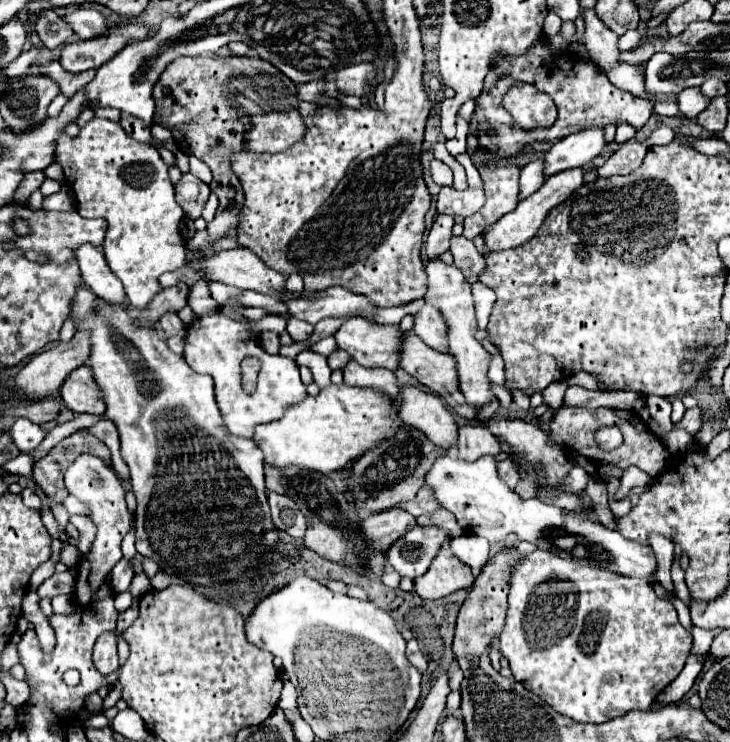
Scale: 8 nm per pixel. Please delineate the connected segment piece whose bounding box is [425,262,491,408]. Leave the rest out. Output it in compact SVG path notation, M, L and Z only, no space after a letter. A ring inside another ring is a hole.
M429 262L427 276L429 276L429 290L427 290L425 302L439 308L449 324L449 348L457 360L461 392L469 404L483 408L485 404L489 404L489 396L491 396L491 384L487 378L487 368L489 368L491 356L481 346L481 342L477 342L473 336L477 330L477 318L475 318L475 302L473 302L473 294L471 294L471 284L465 280L465 276L461 274L461 270L455 264L447 266L443 262Z

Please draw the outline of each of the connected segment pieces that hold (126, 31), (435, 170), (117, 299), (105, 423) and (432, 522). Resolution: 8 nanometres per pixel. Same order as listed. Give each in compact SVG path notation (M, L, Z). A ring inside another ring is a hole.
M139 22L111 26L107 32L95 38L67 44L61 52L59 62L65 70L73 74L99 68L103 62L111 60L119 50L123 50L131 40L145 40L147 34L149 28Z
M439 160L431 162L431 176L437 186L453 186L453 172Z
M83 244L79 246L79 250L75 250L75 256L79 260L79 268L85 284L87 288L93 290L95 296L105 300L107 304L129 306L121 280L109 270L105 256L99 248Z
M101 418L101 420L99 420L95 426L91 426L89 430L91 430L91 434L95 434L99 440L103 440L103 442L107 444L107 448L111 450L113 462L121 464L123 458L121 458L121 454L119 454L119 432L117 432L117 426L115 426L111 420Z
M441 508L441 510L435 510L435 512L431 512L431 514L419 516L419 518L417 518L417 524L419 524L419 526L439 526L439 528L451 530L451 532L455 534L455 538L457 538L459 534L463 534L463 530L459 530L453 514L447 512L447 510L443 510L443 508Z

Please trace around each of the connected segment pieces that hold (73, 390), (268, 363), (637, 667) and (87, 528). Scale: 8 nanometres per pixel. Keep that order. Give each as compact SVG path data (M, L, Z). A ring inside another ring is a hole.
M87 366L73 370L61 388L61 398L73 412L87 412L97 416L105 412L103 392L95 384L91 368Z
M231 298L231 302L235 306L221 306L217 314L197 318L187 328L185 360L197 374L209 374L213 378L215 398L227 430L241 438L253 438L255 426L281 418L289 406L301 402L307 396L307 390L299 378L299 368L295 360L267 354L259 344L257 332L253 332L243 318L229 318L229 316L241 316L243 310L237 298ZM247 356L255 356L261 360L261 372L259 372L255 394L245 394L241 388L239 364Z
M535 550L513 570L509 610L499 636L499 650L509 660L517 682L575 722L601 724L631 710L649 710L655 696L683 670L691 644L693 636L679 624L673 604L659 598L645 580L581 566L547 550Z
M71 516L71 524L79 530L79 552L81 554L89 554L91 552L91 544L95 540L95 524L91 518L85 516Z

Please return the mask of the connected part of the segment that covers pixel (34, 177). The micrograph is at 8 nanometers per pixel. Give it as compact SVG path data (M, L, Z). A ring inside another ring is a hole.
M35 172L35 174L27 174L27 178L21 182L17 194L15 194L15 204L21 204L31 192L35 192L37 188L41 188L45 180L45 174L43 172Z

